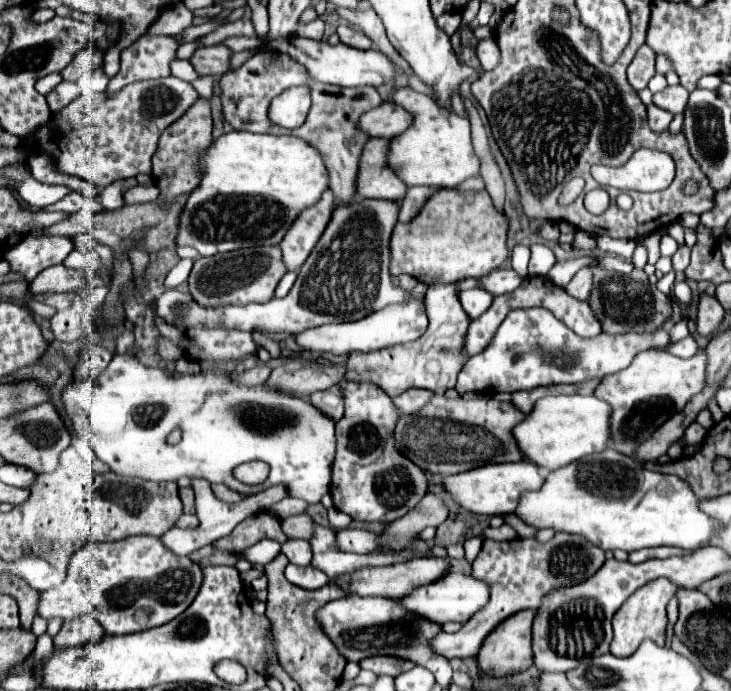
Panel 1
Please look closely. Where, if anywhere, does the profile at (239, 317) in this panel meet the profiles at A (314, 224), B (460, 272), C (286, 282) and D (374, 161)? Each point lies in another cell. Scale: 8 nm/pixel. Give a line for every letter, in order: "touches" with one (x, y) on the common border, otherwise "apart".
A: touches (319, 236)
B: touches (390, 251)
C: touches (290, 288)
D: touches (377, 198)

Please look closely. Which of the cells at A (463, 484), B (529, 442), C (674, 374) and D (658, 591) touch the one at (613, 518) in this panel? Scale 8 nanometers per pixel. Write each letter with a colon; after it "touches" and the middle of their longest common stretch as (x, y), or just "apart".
A: touches (529, 490)
B: touches (576, 460)
C: touches (621, 452)
D: apart

